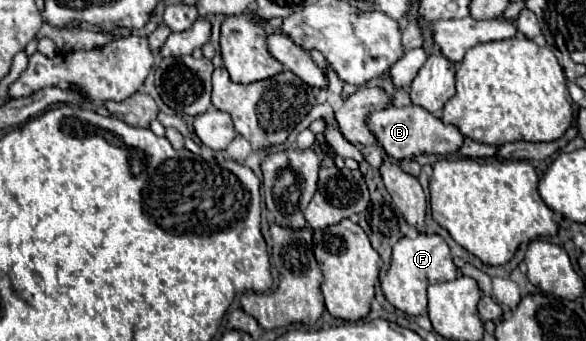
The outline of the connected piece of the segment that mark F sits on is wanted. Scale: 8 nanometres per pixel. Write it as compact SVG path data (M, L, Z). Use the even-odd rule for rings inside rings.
M420 233L416 239L402 237L402 241L392 247L392 263L382 279L382 291L396 309L408 315L424 315L428 281L452 281L456 279L456 271L458 269L452 263L450 249L440 235Z

